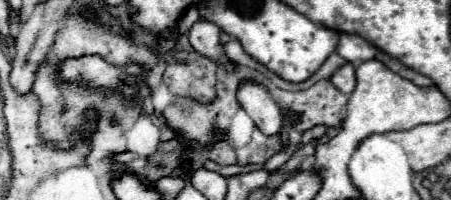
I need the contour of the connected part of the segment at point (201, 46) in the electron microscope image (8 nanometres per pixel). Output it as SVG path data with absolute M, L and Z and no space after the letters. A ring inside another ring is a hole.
M199 20L189 30L189 42L195 52L199 52L211 60L219 60L219 34L221 34L221 30L217 24Z

